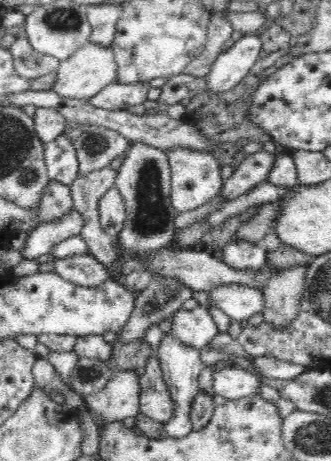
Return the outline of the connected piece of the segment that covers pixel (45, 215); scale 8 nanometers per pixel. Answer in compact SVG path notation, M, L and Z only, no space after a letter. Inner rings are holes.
M51 180L42 193L38 207L39 224L49 223L70 212L74 208L70 186Z

